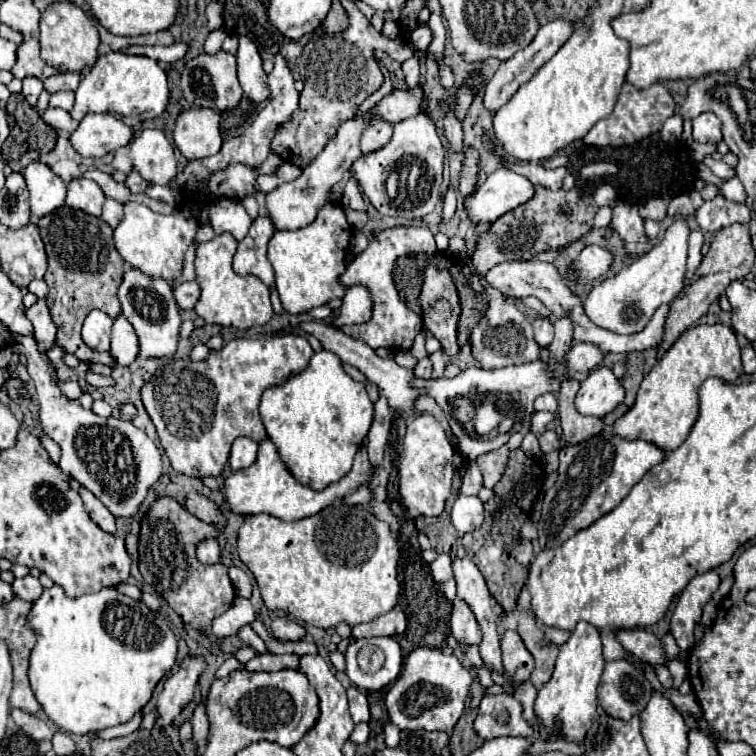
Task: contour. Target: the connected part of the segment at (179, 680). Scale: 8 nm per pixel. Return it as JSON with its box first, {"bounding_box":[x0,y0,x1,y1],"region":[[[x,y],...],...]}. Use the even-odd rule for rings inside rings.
{"bounding_box":[156,658,206,730],"region":[[[186,658],[180,664],[180,670],[166,680],[164,690],[160,692],[156,702],[158,730],[164,730],[168,724],[172,724],[176,716],[190,704],[198,684],[198,676],[202,674],[204,668],[206,668],[206,662],[202,658]]]}

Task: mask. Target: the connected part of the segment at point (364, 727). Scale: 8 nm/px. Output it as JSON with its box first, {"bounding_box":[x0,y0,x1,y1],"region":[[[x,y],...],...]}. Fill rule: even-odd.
{"bounding_box":[350,722,370,744],"region":[[[362,722],[362,724],[356,724],[354,732],[350,734],[350,740],[352,740],[354,744],[362,744],[362,742],[368,740],[368,736],[370,736],[370,726],[368,726],[366,722]]]}

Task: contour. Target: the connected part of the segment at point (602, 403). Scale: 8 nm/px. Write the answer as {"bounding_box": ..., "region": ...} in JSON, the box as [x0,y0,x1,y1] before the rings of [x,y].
{"bounding_box":[576,366,624,418],"region":[[[598,366],[580,384],[576,396],[576,410],[584,416],[604,418],[624,400],[624,388],[610,368]]]}

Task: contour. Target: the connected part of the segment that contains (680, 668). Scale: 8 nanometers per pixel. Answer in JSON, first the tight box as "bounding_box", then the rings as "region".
{"bounding_box":[668,658,688,688],"region":[[[672,658],[672,662],[668,664],[668,670],[670,670],[672,678],[674,678],[674,688],[678,688],[678,686],[682,684],[682,680],[686,678],[686,674],[688,674],[686,664],[684,664],[684,662],[680,662],[678,658]]]}

